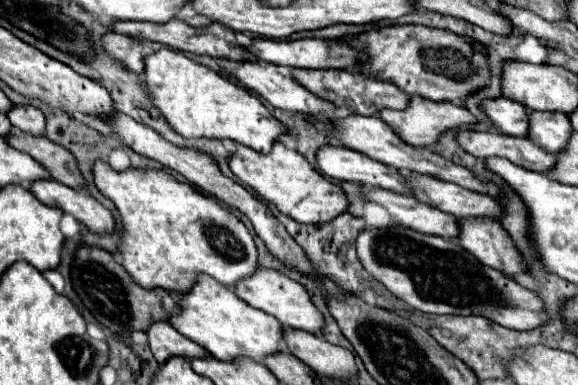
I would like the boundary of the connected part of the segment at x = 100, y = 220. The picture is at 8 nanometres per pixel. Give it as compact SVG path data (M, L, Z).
M40 179L30 185L30 193L38 197L42 203L56 205L62 211L74 215L80 223L84 223L90 231L98 235L114 231L112 213L104 209L94 197L84 195L84 191L76 191L52 179Z

